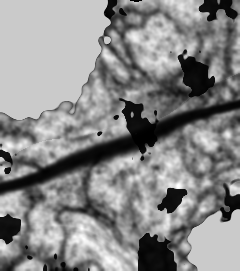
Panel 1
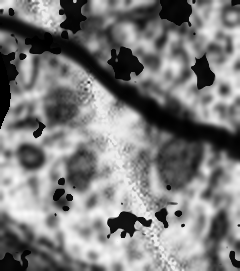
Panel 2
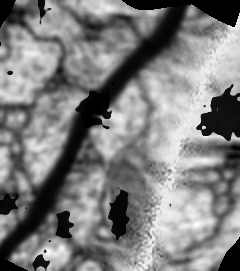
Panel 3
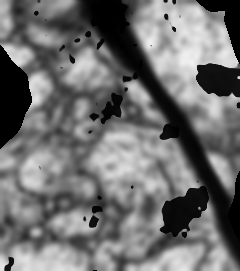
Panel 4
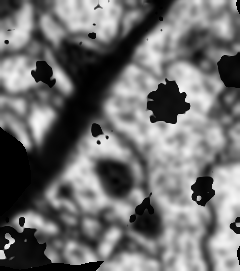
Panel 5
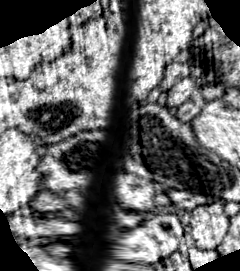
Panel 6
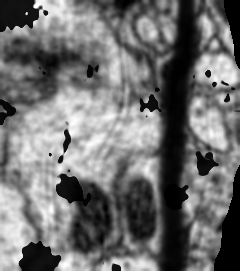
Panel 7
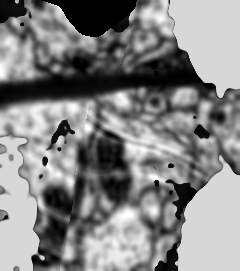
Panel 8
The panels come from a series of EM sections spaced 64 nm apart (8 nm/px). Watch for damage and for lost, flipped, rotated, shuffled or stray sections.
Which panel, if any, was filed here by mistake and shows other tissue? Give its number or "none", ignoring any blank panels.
2

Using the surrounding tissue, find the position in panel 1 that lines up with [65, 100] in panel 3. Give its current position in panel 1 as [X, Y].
[107, 203]

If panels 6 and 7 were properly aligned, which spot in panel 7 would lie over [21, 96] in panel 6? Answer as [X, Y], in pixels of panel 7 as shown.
[60, 244]

